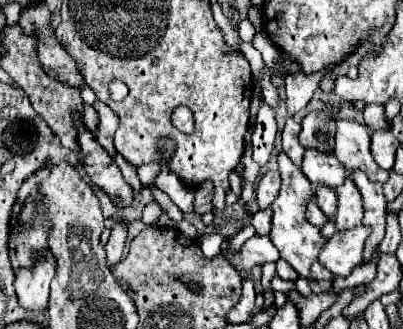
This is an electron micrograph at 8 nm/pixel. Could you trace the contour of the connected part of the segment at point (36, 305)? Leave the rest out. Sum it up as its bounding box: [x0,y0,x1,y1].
[16,249,56,311]

